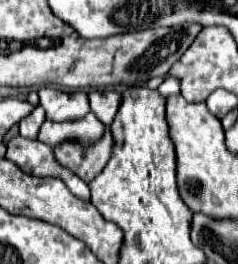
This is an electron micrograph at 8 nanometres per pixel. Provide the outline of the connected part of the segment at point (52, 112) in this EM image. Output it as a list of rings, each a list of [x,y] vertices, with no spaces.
[[[55,87],[39,89],[39,105],[45,109],[49,121],[75,121],[89,113],[87,93],[59,91]]]

